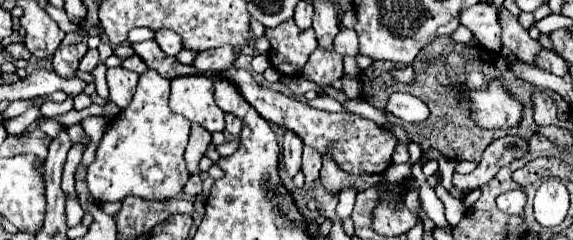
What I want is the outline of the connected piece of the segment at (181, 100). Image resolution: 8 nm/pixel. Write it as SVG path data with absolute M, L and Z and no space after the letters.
M184 75L170 81L170 105L188 121L200 123L210 133L225 129L225 115L214 101L214 85L206 75Z

